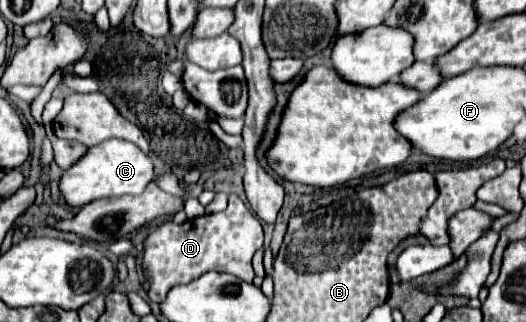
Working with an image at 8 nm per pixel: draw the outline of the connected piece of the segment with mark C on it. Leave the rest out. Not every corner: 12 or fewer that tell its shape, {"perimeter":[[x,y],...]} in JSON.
{"perimeter":[[126,140],[90,146],[58,182],[70,208],[140,194],[150,158]]}

